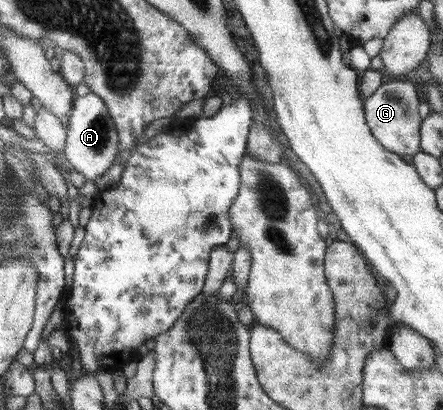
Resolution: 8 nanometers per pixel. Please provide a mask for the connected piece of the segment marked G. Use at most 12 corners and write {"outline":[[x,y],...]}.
{"outline":[[391,81],[364,98],[369,132],[384,149],[420,151],[413,84]]}

